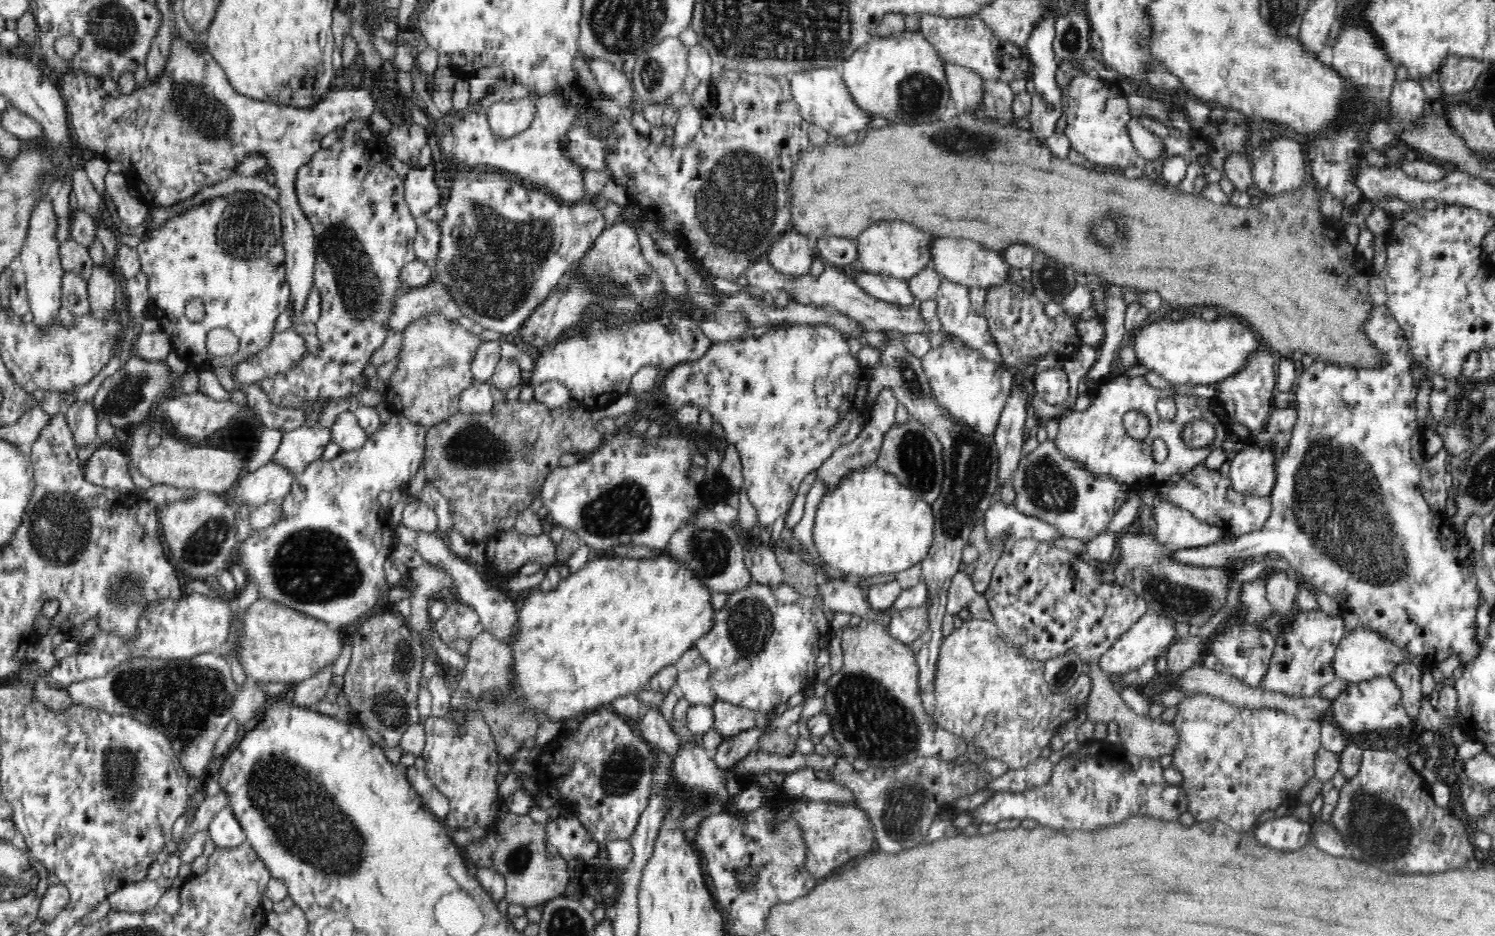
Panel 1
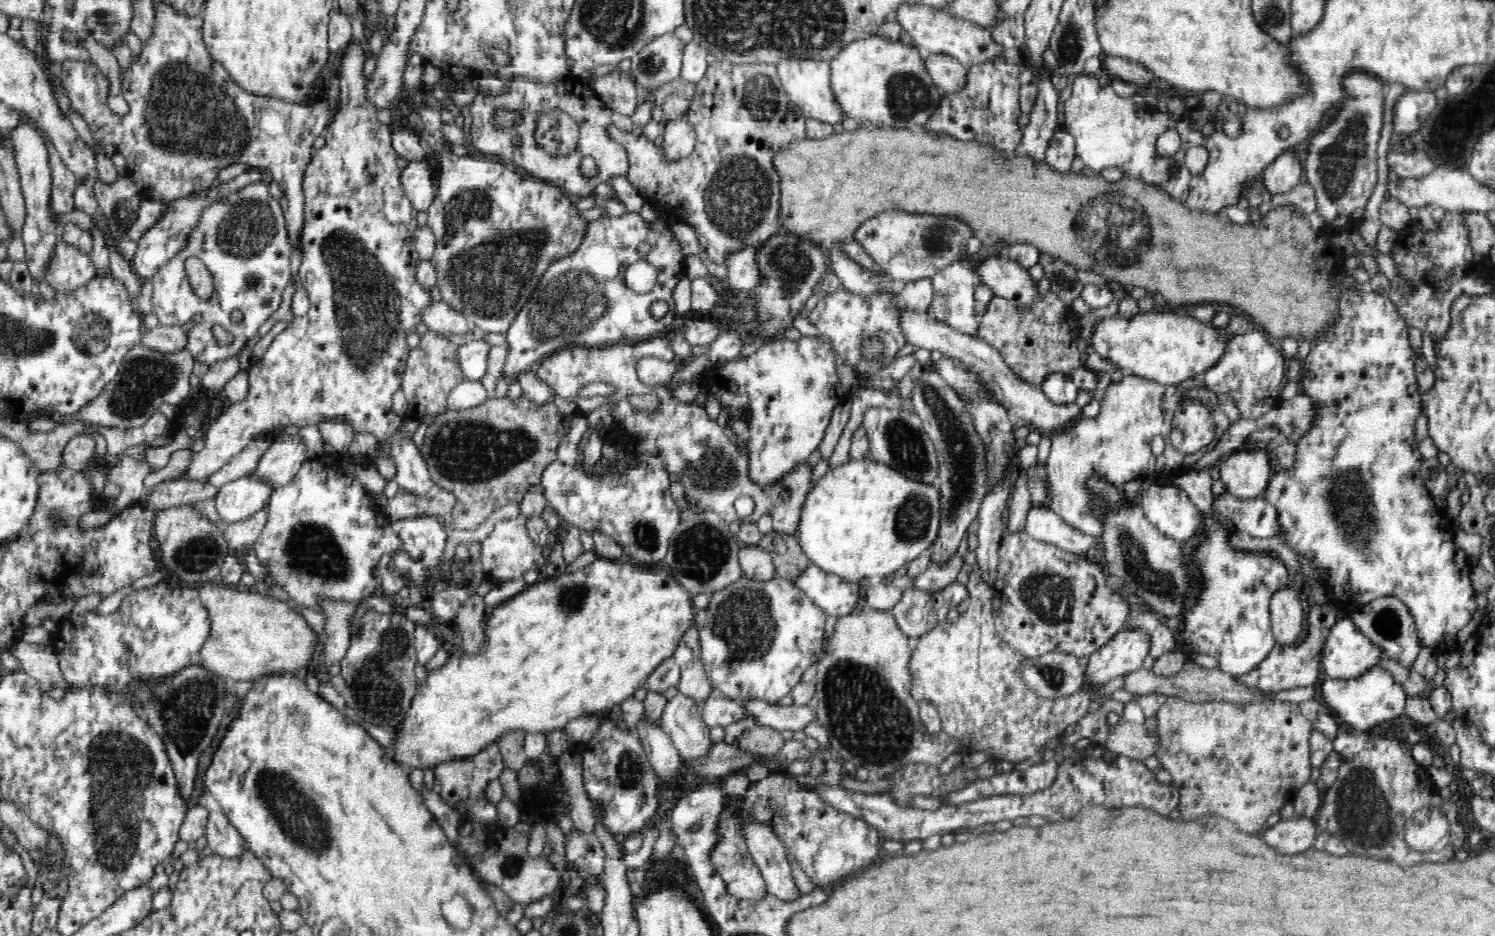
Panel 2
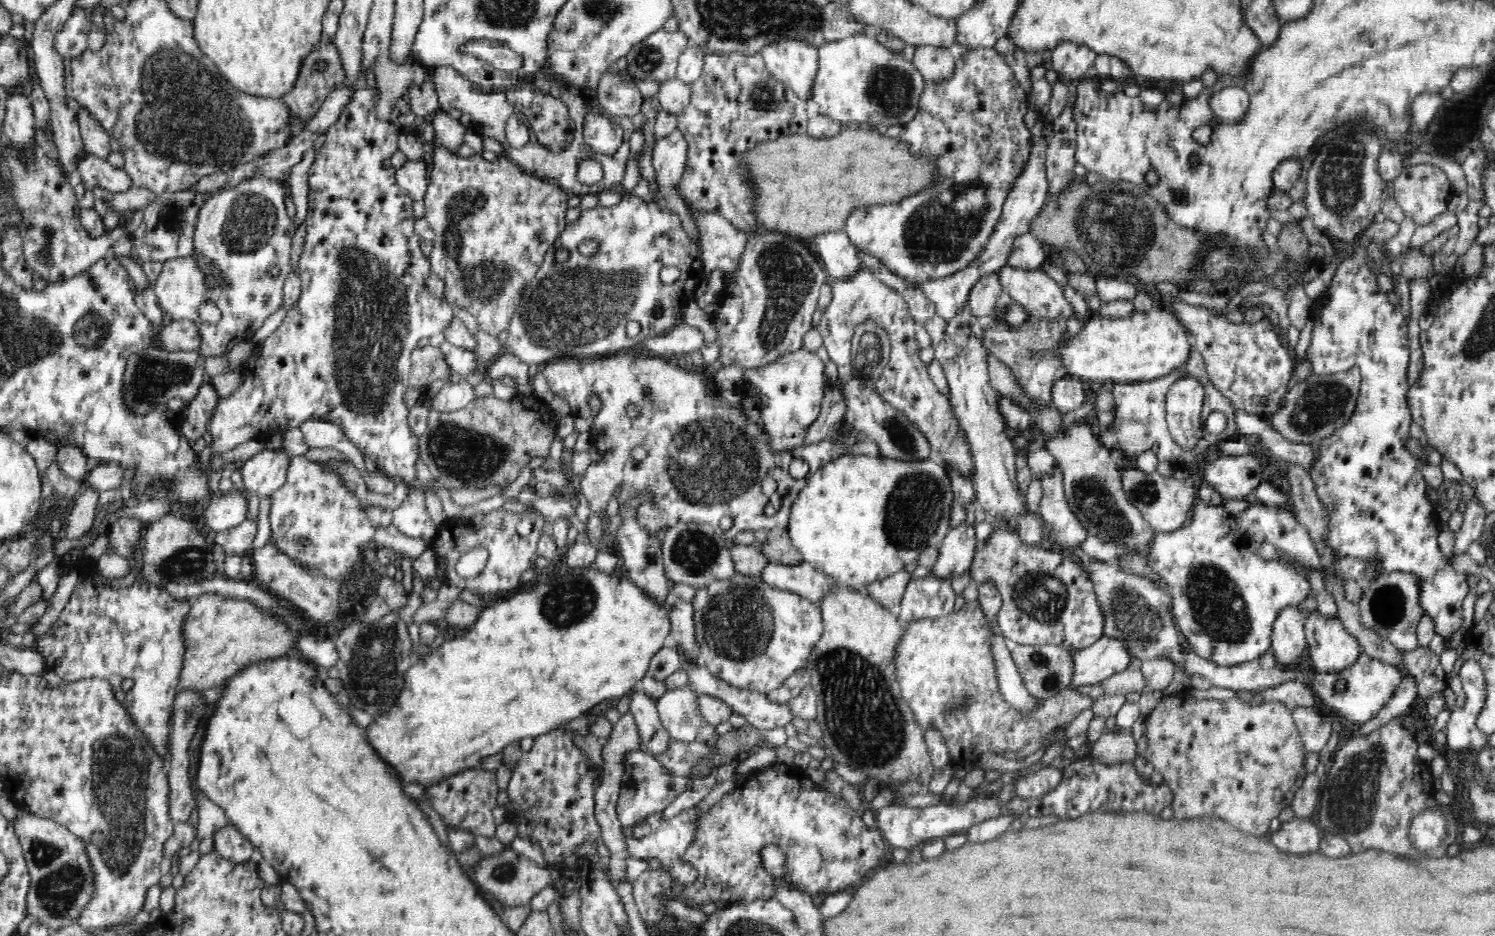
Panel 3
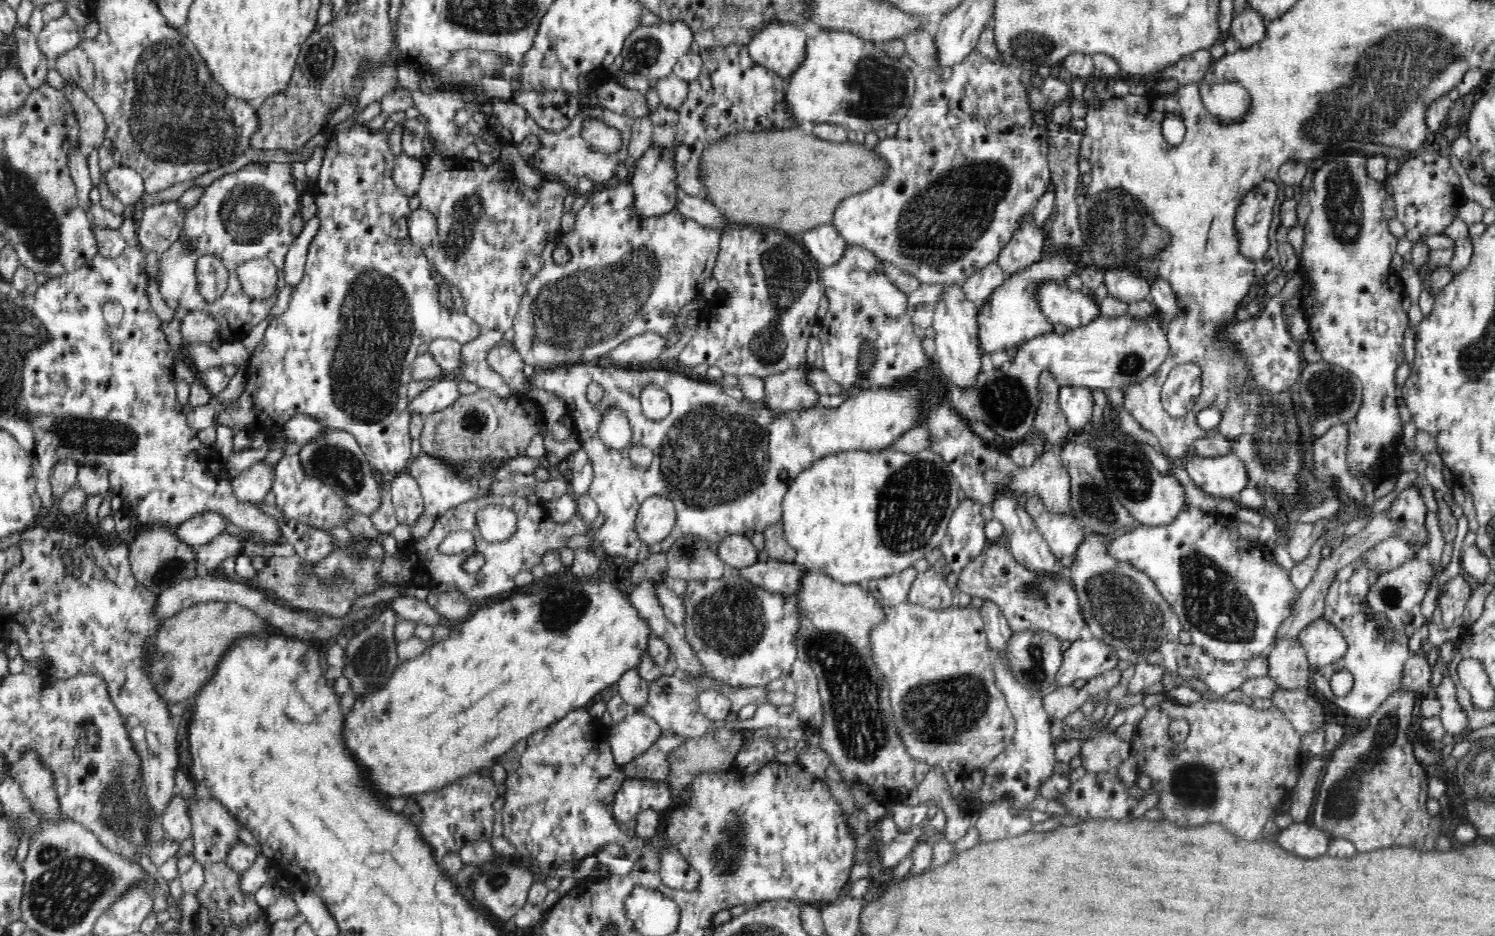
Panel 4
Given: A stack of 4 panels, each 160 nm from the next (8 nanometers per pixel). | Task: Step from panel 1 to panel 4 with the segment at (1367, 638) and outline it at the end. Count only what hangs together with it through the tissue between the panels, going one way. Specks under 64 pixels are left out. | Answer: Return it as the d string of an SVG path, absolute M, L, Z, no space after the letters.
M1323 618L1305 626L1298 633L1297 641L1306 651L1307 661L1315 669L1337 661L1347 649L1342 633Z

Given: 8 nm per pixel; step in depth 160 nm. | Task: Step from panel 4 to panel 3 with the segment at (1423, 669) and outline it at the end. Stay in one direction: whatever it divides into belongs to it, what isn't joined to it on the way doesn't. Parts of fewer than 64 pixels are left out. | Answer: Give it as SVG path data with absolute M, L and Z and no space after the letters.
M1406 673L1400 679L1394 694L1382 706L1380 712L1374 716L1373 720L1363 724L1359 736L1366 736L1366 734L1374 732L1376 728L1384 726L1386 722L1397 717L1400 718L1410 706L1415 705L1414 700L1416 698L1418 698L1418 679L1410 673Z

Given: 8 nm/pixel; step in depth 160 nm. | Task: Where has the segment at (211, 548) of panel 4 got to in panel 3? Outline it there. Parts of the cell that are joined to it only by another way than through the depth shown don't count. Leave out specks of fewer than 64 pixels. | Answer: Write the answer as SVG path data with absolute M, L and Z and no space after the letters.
M247 519L234 528L218 532L214 535L213 544L224 550L226 557L250 554L252 541L256 534L256 521Z

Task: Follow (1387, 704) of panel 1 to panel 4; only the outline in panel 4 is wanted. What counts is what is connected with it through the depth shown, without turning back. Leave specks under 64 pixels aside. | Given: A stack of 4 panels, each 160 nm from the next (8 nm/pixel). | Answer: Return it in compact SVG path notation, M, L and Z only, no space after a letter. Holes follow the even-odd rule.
M1363 554L1336 572L1328 587L1324 599L1324 612L1321 616L1342 633L1347 644L1346 652L1337 661L1315 669L1312 678L1314 686L1332 703L1346 711L1348 716L1365 720L1371 718L1391 692L1400 688L1403 666L1411 652L1408 647L1408 635L1396 631L1394 625L1384 615L1364 613L1364 610L1370 608L1368 592L1370 588L1376 586L1384 572L1378 567L1370 569L1362 557ZM1386 628L1393 632L1389 640L1386 637ZM1346 670L1353 678L1352 688L1348 694L1338 696L1332 691L1330 682L1334 674Z

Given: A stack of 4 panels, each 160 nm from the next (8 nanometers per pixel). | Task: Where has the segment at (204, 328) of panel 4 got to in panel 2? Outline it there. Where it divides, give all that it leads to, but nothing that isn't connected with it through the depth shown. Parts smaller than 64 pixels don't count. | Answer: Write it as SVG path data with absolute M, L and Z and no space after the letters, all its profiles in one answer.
M158 323L151 330L145 330L141 344L158 352L177 353L187 348L188 324L164 326Z

